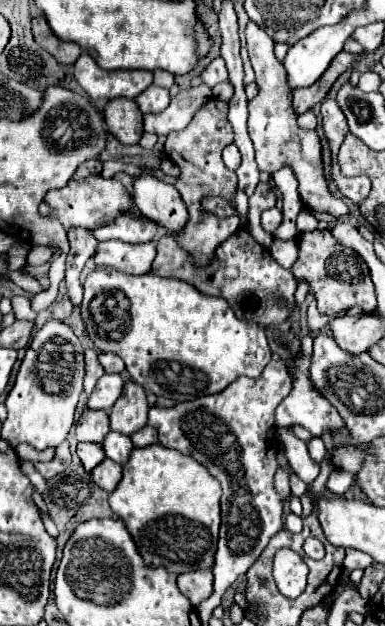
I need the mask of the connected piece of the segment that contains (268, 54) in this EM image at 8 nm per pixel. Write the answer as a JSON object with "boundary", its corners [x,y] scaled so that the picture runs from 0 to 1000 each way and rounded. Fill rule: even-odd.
{"boundary":[[[649,32],[639,38],[639,70],[644,70],[649,99],[655,99],[655,109],[660,109],[660,118],[665,118],[665,134],[675,141],[670,153],[655,163],[644,163],[644,176],[649,176],[644,211],[649,211],[649,220],[660,227],[665,262],[675,268],[675,275],[706,278],[732,262],[758,265],[758,272],[774,284],[774,307],[779,307],[779,316],[784,316],[790,329],[810,326],[810,329],[821,329],[821,332],[810,332],[821,339],[857,335],[852,342],[899,345],[904,329],[883,316],[868,316],[852,307],[842,275],[836,275],[831,224],[826,224],[821,208],[790,211],[769,201],[769,182],[758,176],[753,144],[743,137],[743,112],[712,89],[712,64],[665,35]],[[836,329],[842,329],[842,335],[836,335]]]}

